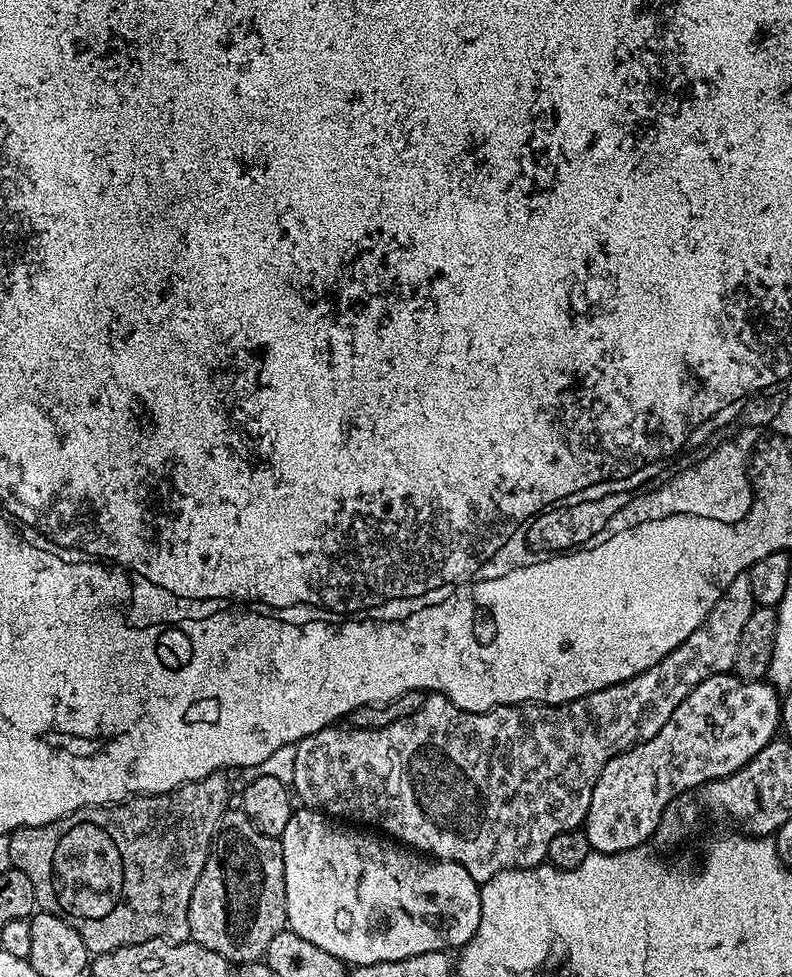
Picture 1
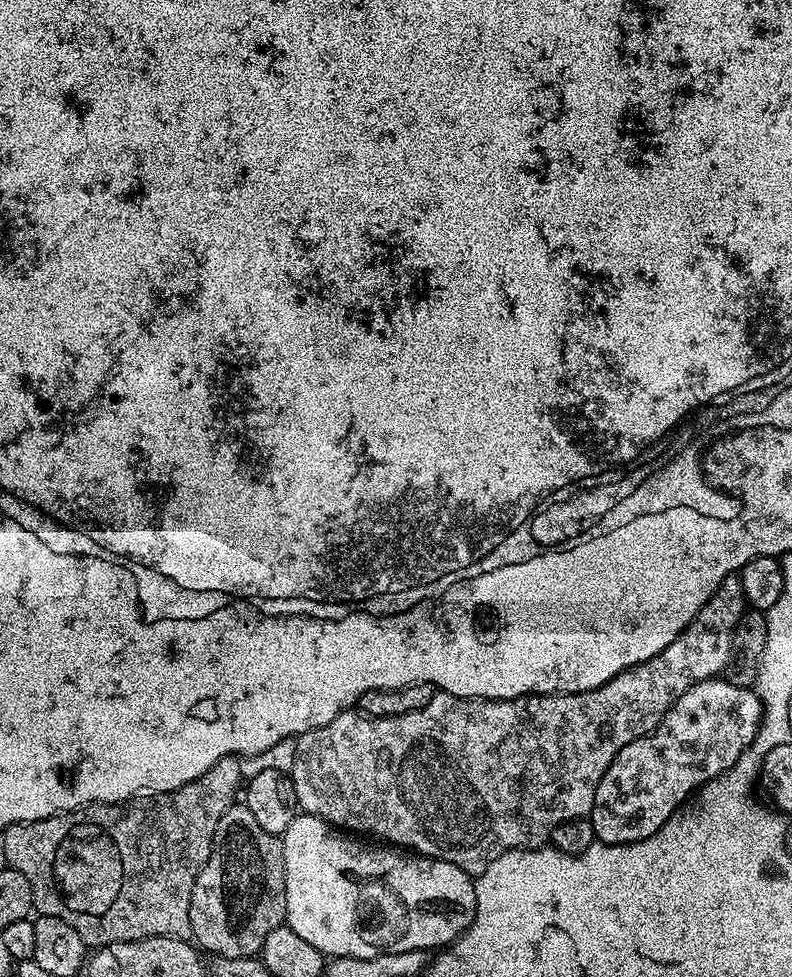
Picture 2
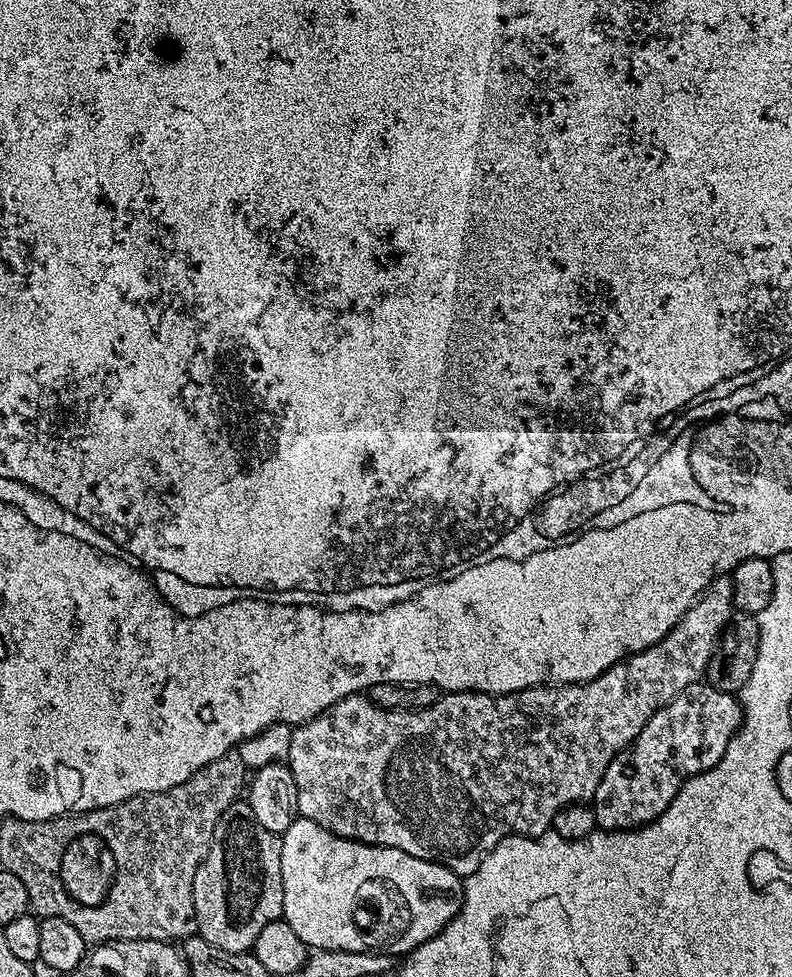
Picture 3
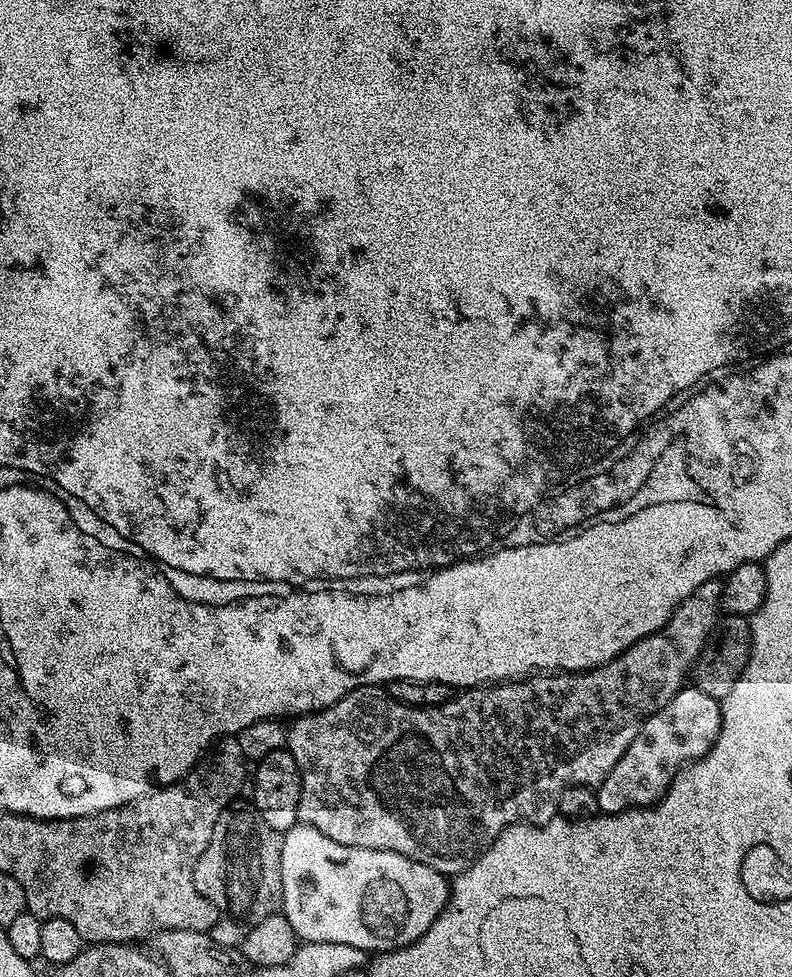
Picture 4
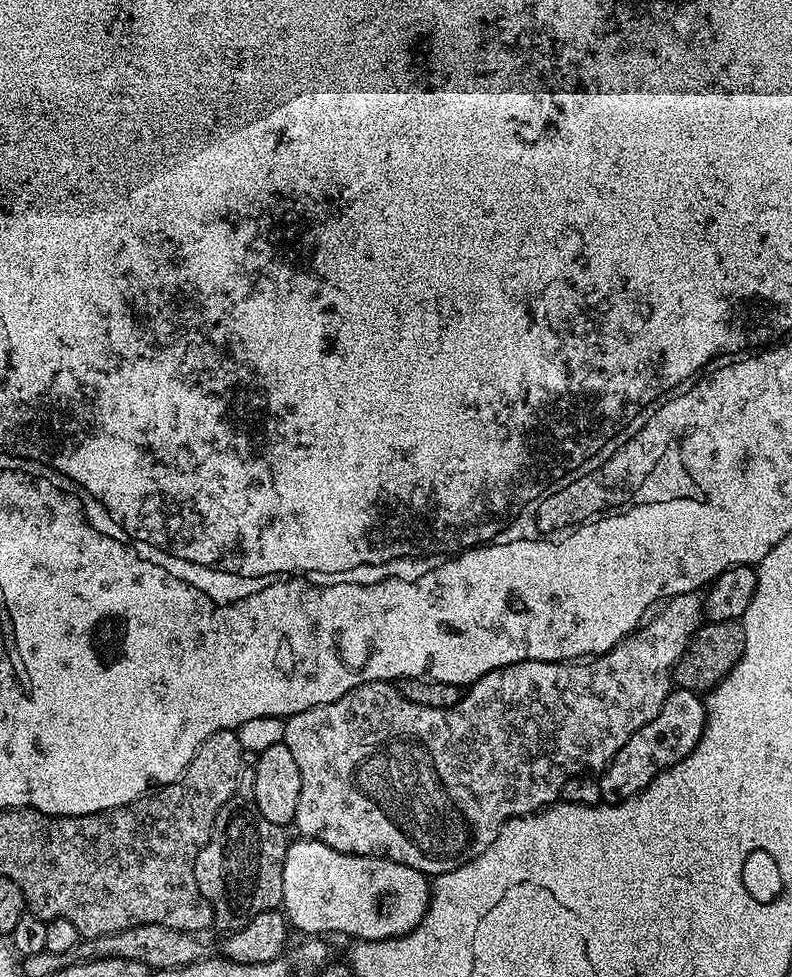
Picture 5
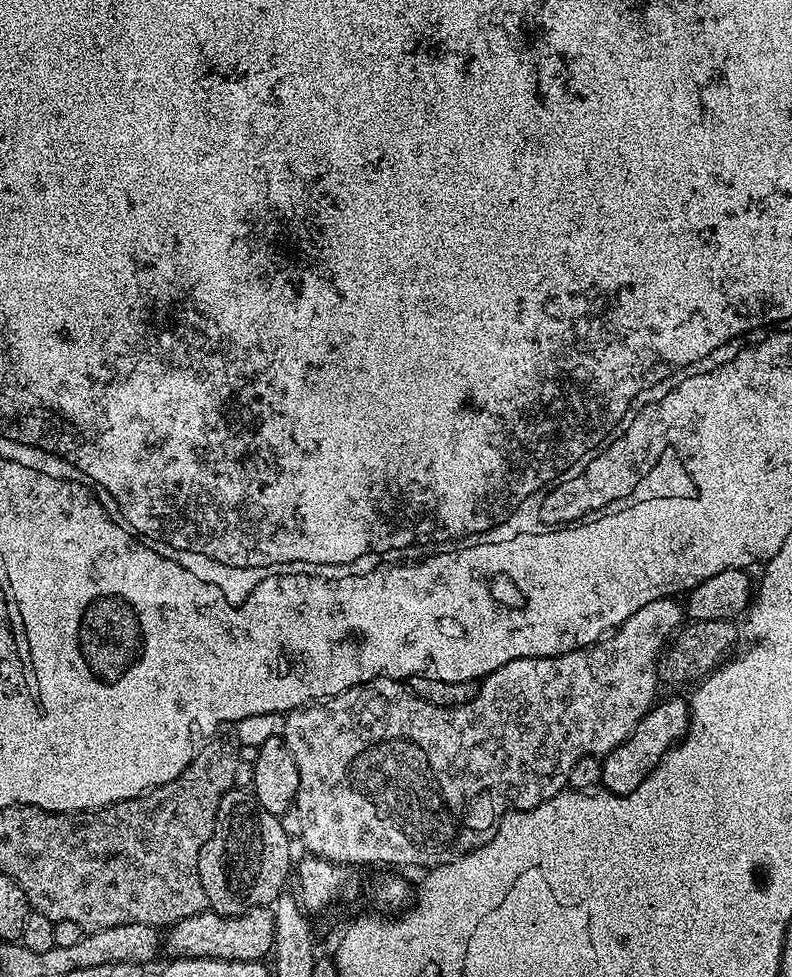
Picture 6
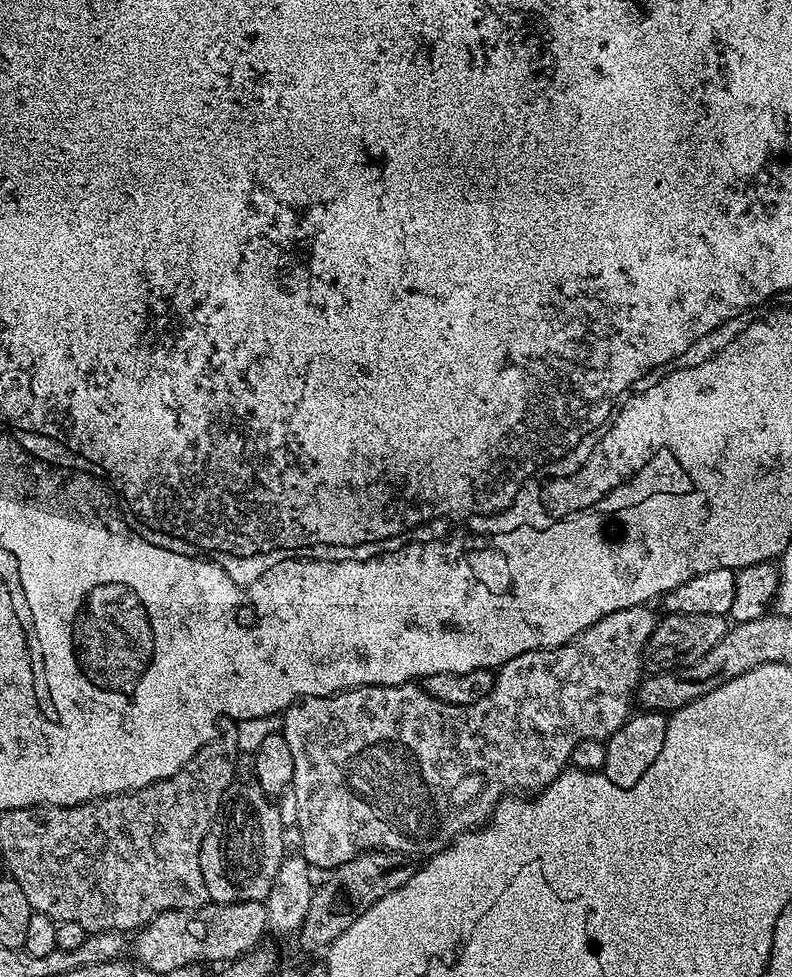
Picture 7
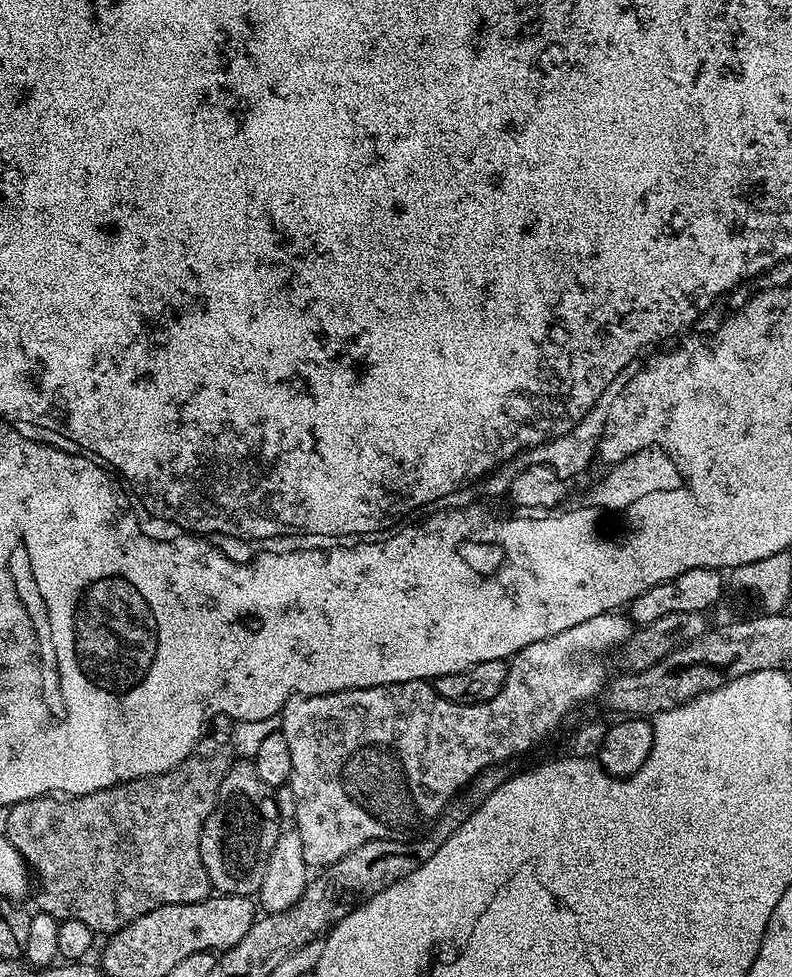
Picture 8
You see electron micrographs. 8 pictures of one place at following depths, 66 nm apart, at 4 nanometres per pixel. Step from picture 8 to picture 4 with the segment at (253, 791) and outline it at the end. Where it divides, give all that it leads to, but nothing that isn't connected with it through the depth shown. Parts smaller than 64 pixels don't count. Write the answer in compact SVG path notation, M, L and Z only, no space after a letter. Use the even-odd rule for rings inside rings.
M229 806L214 822L214 834L194 866L194 886L218 910L211 938L225 950L235 949L262 922L283 909L282 842L278 830L266 826L255 807Z

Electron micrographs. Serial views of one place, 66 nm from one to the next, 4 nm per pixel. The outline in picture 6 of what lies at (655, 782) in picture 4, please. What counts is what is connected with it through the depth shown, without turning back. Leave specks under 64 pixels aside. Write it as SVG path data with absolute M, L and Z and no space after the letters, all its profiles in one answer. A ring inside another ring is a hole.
M661 699L644 715L642 722L634 726L630 735L613 752L603 757L604 769L600 782L607 791L616 796L628 796L634 790L638 790L638 786L642 786L645 778L658 767L660 759L688 735L689 701L687 699L663 700Z

